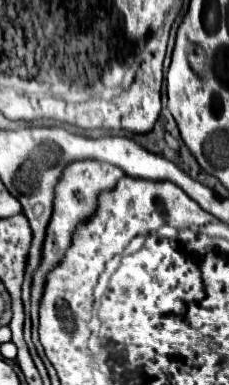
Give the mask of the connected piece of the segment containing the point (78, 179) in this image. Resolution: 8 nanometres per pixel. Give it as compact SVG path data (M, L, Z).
M91 159L71 161L71 165L67 165L67 169L63 169L63 177L59 177L59 181L55 185L55 205L53 205L51 221L47 223L47 239L43 243L43 261L41 261L41 265L47 269L47 273L59 263L59 259L63 257L67 247L71 245L71 233L73 233L75 225L81 219L95 213L97 195L103 189L113 189L115 183L123 175L125 173L119 167L115 167L111 163L103 163L103 161L91 161Z

